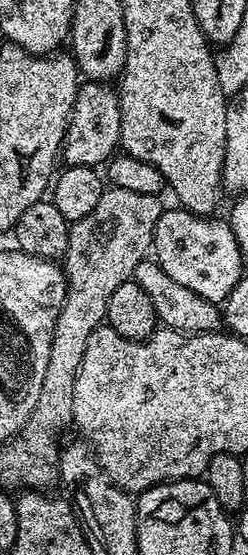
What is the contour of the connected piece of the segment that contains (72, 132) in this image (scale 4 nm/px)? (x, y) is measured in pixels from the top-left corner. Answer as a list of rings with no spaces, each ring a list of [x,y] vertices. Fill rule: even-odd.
[[[81,81],[74,96],[72,115],[64,133],[64,166],[99,167],[117,153],[120,145],[120,95],[109,83]]]

